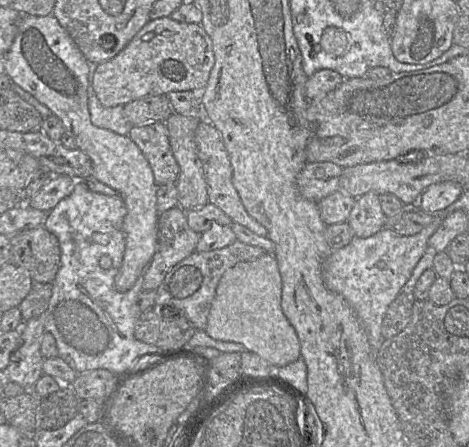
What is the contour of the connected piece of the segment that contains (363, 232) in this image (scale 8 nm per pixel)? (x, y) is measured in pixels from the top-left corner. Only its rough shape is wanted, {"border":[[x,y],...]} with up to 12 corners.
{"border":[[380,195],[356,199],[347,222],[355,237],[385,227]]}

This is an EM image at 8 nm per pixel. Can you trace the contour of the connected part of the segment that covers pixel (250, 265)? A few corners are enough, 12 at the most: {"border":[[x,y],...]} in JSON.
{"border":[[274,255],[222,275],[204,330],[272,366],[299,359]]}

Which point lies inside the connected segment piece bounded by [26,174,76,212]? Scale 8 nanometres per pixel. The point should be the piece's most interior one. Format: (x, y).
(59, 186)

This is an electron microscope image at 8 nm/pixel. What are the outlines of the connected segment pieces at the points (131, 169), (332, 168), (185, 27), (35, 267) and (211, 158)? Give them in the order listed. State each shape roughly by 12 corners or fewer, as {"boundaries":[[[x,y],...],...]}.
{"boundaries":[[[52,14],[20,17],[5,74],[61,120],[127,209],[114,286],[156,250],[159,185],[92,124],[86,58]],[[307,162],[299,194],[319,202],[339,189],[343,168]],[[150,19],[92,87],[105,107],[201,92],[213,65],[200,24]],[[43,225],[10,236],[11,261],[52,283],[58,238]],[[201,119],[195,132],[209,202],[259,236],[233,185],[219,131]]]}

